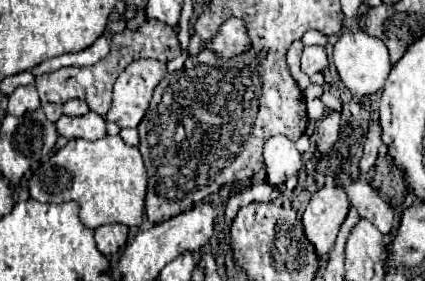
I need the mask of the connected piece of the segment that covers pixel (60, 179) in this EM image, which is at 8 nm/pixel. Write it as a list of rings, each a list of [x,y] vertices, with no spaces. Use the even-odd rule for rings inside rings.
[[[105,135],[97,141],[69,139],[69,143],[53,153],[29,179],[29,193],[41,203],[77,201],[81,207],[81,223],[97,229],[107,223],[123,223],[137,227],[145,215],[147,173],[137,147],[127,145],[119,135]]]

